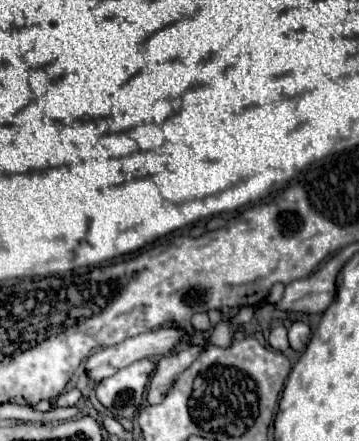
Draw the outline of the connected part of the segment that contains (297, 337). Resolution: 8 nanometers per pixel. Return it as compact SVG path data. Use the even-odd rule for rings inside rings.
M295 322L295 324L289 328L289 344L291 344L293 350L303 352L305 346L309 344L309 340L311 340L311 330L309 330L307 324Z

